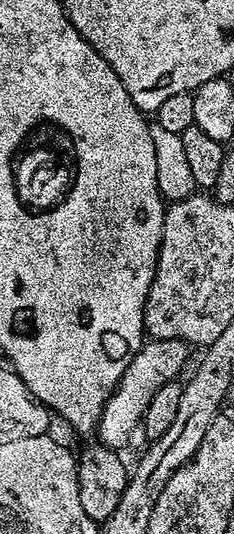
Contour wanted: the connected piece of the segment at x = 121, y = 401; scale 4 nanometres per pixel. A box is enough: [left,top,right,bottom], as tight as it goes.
[97,339,190,450]

